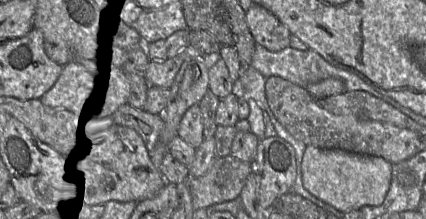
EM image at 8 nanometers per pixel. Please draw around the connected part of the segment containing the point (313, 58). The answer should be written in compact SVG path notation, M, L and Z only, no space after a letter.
M256 43L251 66L265 78L279 76L305 88L309 84L317 83L330 77L341 79L344 83L345 91L362 90L367 92L368 88L368 84L362 78L330 64L320 54L310 48L301 51L289 46L279 52L272 52Z

